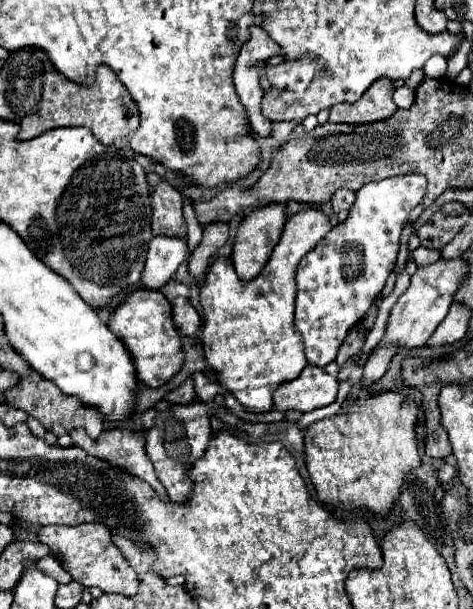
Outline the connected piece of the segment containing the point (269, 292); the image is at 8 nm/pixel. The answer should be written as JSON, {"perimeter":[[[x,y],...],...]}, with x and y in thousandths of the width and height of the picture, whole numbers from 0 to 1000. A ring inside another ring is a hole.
{"perimeter":[[[638,340],[605,363],[592,399],[579,406],[571,429],[541,458],[503,458],[490,429],[461,422],[427,468],[427,570],[436,596],[452,609],[457,626],[529,678],[562,678],[579,672],[579,639],[630,619],[651,599],[638,553],[622,537],[622,452],[634,425],[655,415],[698,376],[698,360],[681,343]]]}

